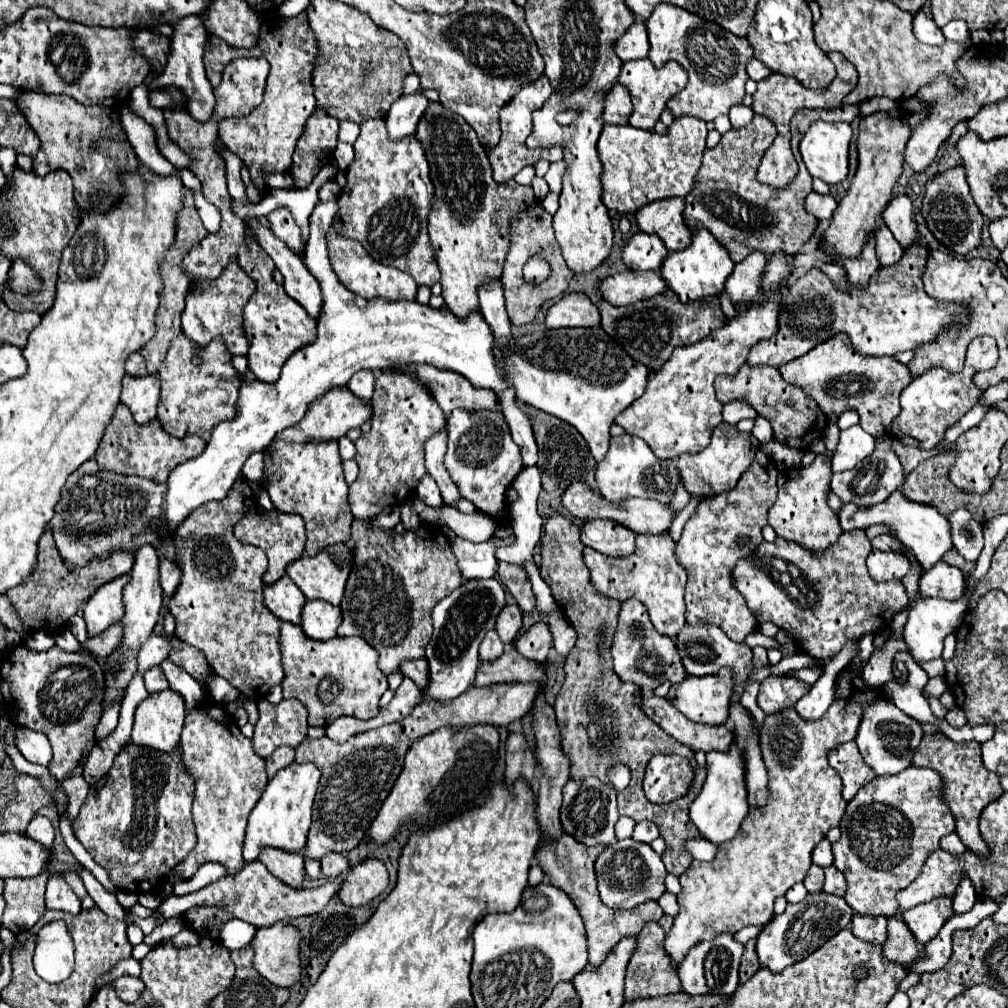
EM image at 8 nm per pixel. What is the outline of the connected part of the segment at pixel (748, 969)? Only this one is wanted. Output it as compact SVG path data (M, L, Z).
M748 940L744 944L744 956L740 962L740 984L748 982L756 974L758 968L760 968L760 962L756 956L756 940Z

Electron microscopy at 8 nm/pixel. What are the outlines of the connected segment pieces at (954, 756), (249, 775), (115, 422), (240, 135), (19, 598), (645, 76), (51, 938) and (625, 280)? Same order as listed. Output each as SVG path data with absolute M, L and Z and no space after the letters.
M924 724L922 728L924 728L926 738L922 738L922 744L918 746L918 752L912 758L912 764L934 768L942 774L944 784L946 784L944 786L944 798L946 798L946 804L950 806L950 810L954 812L954 818L956 818L956 834L960 836L960 840L964 842L964 846L968 850L972 850L980 858L990 858L990 848L980 834L978 820L980 820L980 812L986 808L986 804L990 804L992 800L1002 796L998 774L988 772L982 766L980 744L976 740L954 742L948 736L944 736L936 726Z
M198 706L186 714L180 748L184 764L196 782L192 816L198 842L186 860L180 862L174 870L180 878L188 880L202 864L218 862L224 864L230 874L236 874L244 864L242 844L248 816L268 784L264 758L254 754L252 740L240 732L234 720L230 732L228 718L218 706Z
M118 404L110 424L104 430L104 436L102 436L102 442L98 444L94 460L98 462L98 466L110 472L118 472L124 476L134 474L134 476L142 476L154 482L166 482L168 474L178 464L194 456L200 456L204 452L204 446L206 444L198 436L184 436L184 438L170 436L156 418L150 420L148 424L136 424L130 410Z
M300 12L294 18L270 18L262 24L256 46L252 48L234 48L228 50L228 60L238 56L260 56L270 64L268 88L264 92L262 104L242 118L224 118L218 126L218 136L222 144L238 154L246 168L250 170L252 184L268 194L266 178L284 172L292 166L292 154L298 138L304 132L308 116L316 110L314 86L312 86L312 68L316 58L316 40L308 26L306 12Z
M48 528L40 542L38 542L38 566L34 570L34 574L22 584L16 586L14 590L8 590L6 596L12 602L12 606L16 608L24 630L28 632L36 632L36 630L46 630L48 634L54 634L54 630L60 630L68 624L68 620L78 612L78 608L106 582L128 574L134 566L134 558L136 554L130 554L130 550L116 550L114 554L110 554L110 558L96 558L94 562L88 562L82 568L70 568L62 562L58 548L54 546L54 538L52 538L52 530Z
M642 58L642 60L626 62L620 70L618 82L624 84L632 96L634 112L630 116L630 124L642 130L652 130L654 124L660 120L660 114L666 108L666 102L674 98L678 92L682 92L682 88L688 82L688 76L686 76L686 70L678 62L670 60L666 62L664 68L654 68L654 64L648 58Z
M50 922L38 932L34 970L46 982L58 984L74 970L74 944L64 922Z
M626 270L606 278L600 286L602 296L614 306L626 306L638 300L652 298L654 294L664 294L668 290L666 280L660 272L634 272Z

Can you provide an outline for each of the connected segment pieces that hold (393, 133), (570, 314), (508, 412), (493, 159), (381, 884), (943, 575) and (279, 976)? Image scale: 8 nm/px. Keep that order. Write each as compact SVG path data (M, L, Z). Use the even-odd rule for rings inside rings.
M418 92L410 94L410 96L400 96L384 116L388 138L392 142L398 142L406 136L412 136L420 116L428 108L428 104L430 102Z
M582 292L564 294L558 302L548 308L546 326L548 328L566 328L566 326L598 326L600 312L592 300Z
M508 388L504 392L498 394L498 402L502 406L502 414L510 426L512 438L514 442L520 446L522 450L522 460L524 466L534 466L538 460L538 448L536 448L536 440L530 428L530 422L526 418L526 414L518 408L516 400L514 400L514 390Z
M546 76L538 78L536 82L532 82L530 86L524 86L514 98L510 104L506 104L500 112L500 128L502 128L502 138L498 142L496 148L492 148L488 152L488 158L490 158L490 164L492 164L492 170L494 170L494 180L496 182L506 182L510 178L514 178L524 166L534 166L538 160L548 160L548 162L556 162L556 160L562 160L562 148L560 146L550 146L550 148L536 148L536 150L530 150L526 146L526 138L530 136L530 130L532 130L532 112L542 106L552 94L552 86L548 82Z
M366 860L366 862L360 862L352 868L352 874L344 880L342 890L338 892L338 896L348 906L364 906L370 900L374 900L376 896L380 896L386 888L388 888L388 870L386 870L386 866L380 860Z
M946 562L934 564L920 578L920 592L924 596L958 600L964 594L964 588L966 588L966 578L964 578L962 570L946 564Z
M288 922L258 928L254 946L254 968L272 984L290 988L300 980L300 930Z

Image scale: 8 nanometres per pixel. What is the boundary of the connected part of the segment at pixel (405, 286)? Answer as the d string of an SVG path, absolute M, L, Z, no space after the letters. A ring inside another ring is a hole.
M334 230L328 232L328 252L330 252L330 262L332 268L336 272L336 276L340 278L340 282L352 290L354 294L370 300L370 298L388 298L388 300L414 300L416 298L416 290L418 284L414 282L414 278L410 278L410 274L406 272L398 272L392 266L382 266L380 262L374 262L364 246L360 246L356 240L338 236Z

